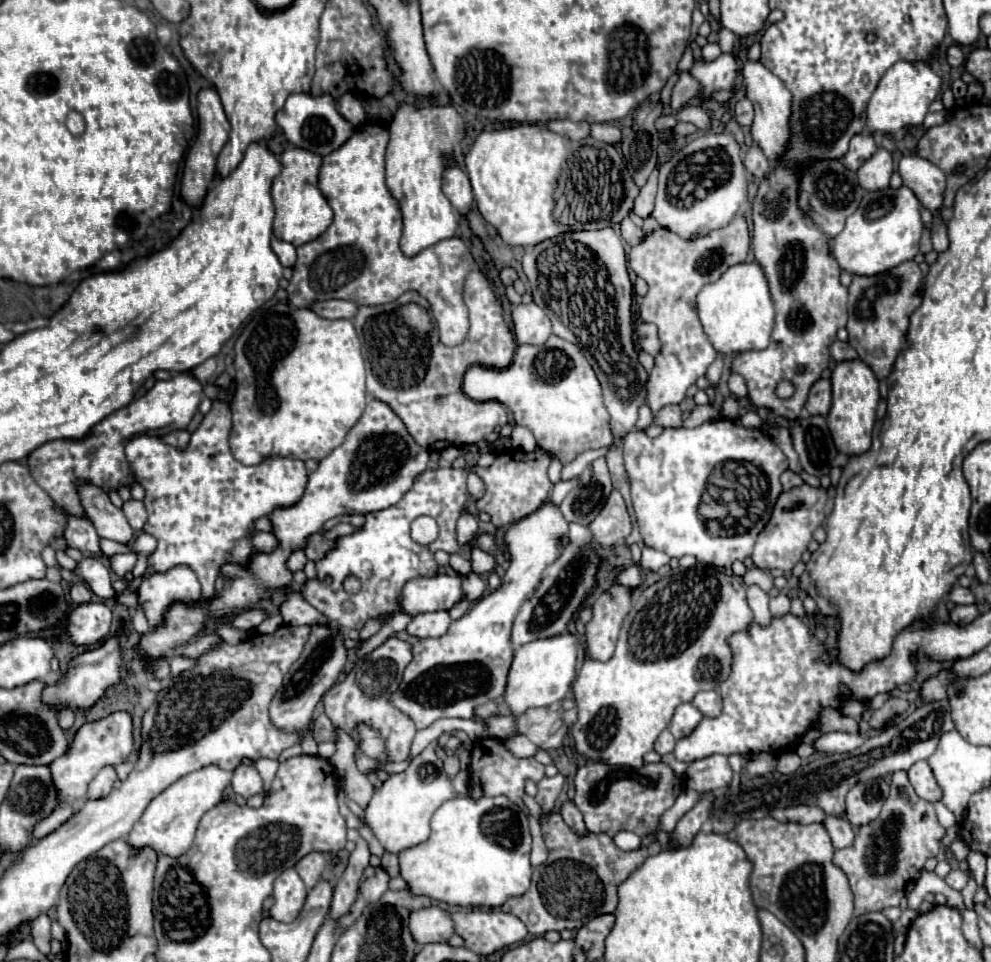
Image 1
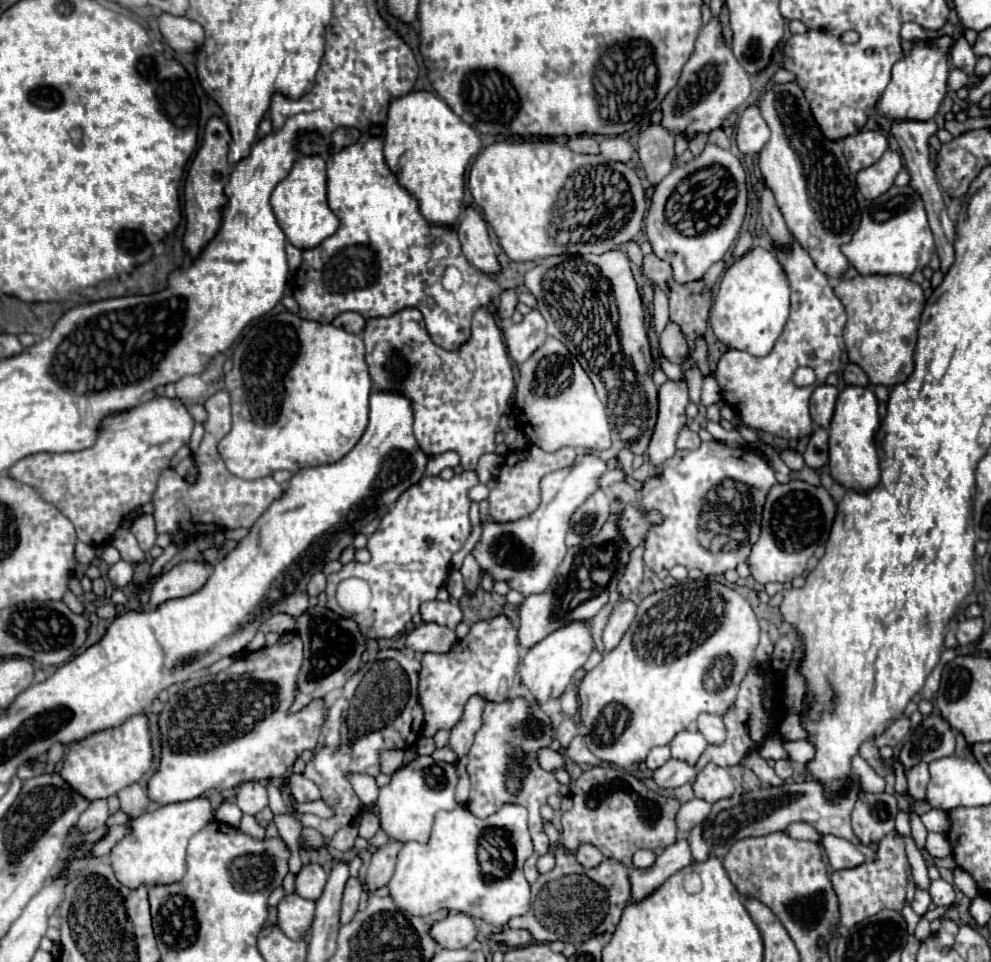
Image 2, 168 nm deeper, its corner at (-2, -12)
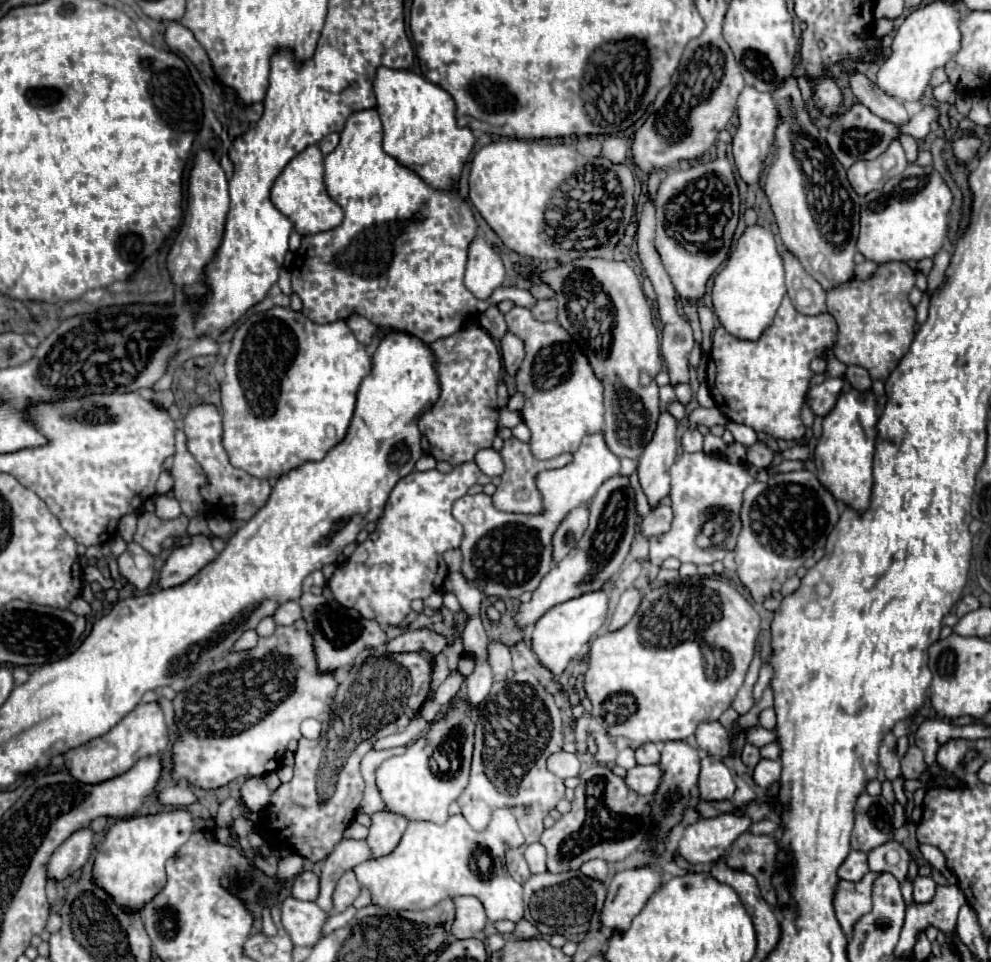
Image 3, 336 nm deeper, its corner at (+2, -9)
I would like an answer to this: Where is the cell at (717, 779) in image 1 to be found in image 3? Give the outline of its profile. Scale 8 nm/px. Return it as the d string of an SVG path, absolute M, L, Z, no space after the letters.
M703 758L699 774L699 792L703 800L729 800L735 792L735 782L729 768L719 758Z

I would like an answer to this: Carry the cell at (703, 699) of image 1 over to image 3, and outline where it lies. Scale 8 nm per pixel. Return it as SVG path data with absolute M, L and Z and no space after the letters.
M701 722L701 726L695 730L695 742L701 750L707 750L719 758L725 758L731 748L729 734L719 722Z

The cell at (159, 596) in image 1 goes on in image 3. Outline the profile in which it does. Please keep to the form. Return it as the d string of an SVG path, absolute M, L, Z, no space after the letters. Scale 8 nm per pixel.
M195 536L193 542L185 548L175 548L167 562L163 564L157 580L157 588L175 588L193 578L203 566L207 566L215 558L215 550L211 548L209 538Z

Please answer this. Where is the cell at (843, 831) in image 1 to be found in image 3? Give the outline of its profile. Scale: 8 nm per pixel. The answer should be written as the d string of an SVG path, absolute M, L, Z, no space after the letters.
M855 850L849 852L845 862L837 870L839 878L851 880L851 882L861 880L867 872L869 872L869 868L867 868L867 854L865 852L855 852Z

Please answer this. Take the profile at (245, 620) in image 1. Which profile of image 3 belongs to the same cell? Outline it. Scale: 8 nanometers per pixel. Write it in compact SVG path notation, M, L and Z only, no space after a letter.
M285 602L285 604L281 604L281 606L275 610L273 620L275 620L275 624L279 624L279 626L289 626L289 624L293 624L295 620L301 618L299 610L301 610L299 602Z

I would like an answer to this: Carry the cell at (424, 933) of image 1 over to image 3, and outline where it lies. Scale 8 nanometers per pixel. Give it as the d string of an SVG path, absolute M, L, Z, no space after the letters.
M459 896L455 902L455 922L451 926L451 934L459 940L473 938L475 932L485 928L487 916L483 904L473 896Z

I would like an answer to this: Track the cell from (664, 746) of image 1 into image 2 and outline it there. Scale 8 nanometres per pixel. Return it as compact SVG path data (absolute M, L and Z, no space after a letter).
M665 745L665 747L653 747L653 749L649 751L645 763L647 763L647 767L653 771L653 769L661 767L667 759L671 759L671 751L669 751L667 745Z

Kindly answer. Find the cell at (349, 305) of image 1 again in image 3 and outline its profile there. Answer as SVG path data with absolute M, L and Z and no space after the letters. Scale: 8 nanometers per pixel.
M351 314L345 322L347 322L347 326L353 330L355 338L357 338L361 344L371 344L371 342L373 342L373 334L375 334L377 326L373 326L367 318L357 316L357 314Z

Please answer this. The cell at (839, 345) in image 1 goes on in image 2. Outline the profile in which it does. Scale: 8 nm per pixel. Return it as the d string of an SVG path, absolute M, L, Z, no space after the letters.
M853 363L845 365L845 369L843 369L843 381L847 385L861 385L861 387L869 385L869 379L867 379L865 371L859 365L853 365Z

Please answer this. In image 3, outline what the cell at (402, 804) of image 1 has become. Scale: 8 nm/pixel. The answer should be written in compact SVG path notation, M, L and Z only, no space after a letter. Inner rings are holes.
M453 698L453 710L445 714L443 720L433 722L431 732L417 740L409 750L401 756L391 756L377 768L377 788L381 792L381 798L385 802L387 810L393 810L393 814L401 814L405 820L427 820L427 822L447 822L449 818L449 804L457 800L461 790L469 782L469 768L471 768L471 752L473 752L473 732L459 732L465 722L465 718L475 720L475 710L467 714L465 702L459 702ZM467 734L467 736L463 736ZM463 744L463 746L461 746ZM435 750L449 750L449 760L451 768L449 772L443 772L443 776L437 776L429 768L429 758L433 756ZM457 756L457 758L455 758Z

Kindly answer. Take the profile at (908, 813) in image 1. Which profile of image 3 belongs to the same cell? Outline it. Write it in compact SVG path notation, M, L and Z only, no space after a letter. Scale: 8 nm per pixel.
M867 872L861 882L845 882L839 880L833 906L835 906L835 916L843 928L843 932L849 936L853 924L869 912L871 904L871 890L873 882L877 880L879 872Z

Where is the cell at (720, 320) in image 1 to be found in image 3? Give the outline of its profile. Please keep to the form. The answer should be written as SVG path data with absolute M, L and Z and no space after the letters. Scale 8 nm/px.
M761 226L747 228L725 268L715 276L711 298L721 326L741 340L753 342L761 338L761 334L773 324L785 292L785 270L773 234Z

